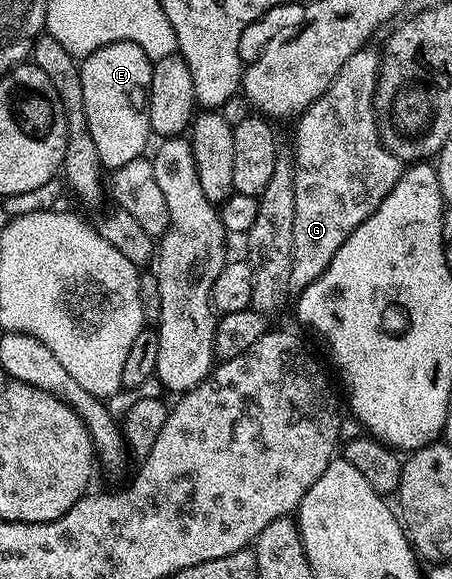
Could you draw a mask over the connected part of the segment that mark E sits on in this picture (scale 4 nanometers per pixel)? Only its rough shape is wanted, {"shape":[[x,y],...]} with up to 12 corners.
{"shape":[[130,41],[80,63],[105,168],[145,154],[153,60]]}

